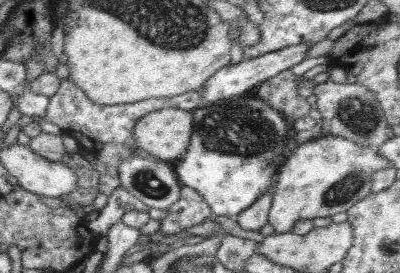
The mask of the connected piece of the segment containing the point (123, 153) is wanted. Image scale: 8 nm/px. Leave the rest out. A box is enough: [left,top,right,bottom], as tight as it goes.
[45,80,202,196]

